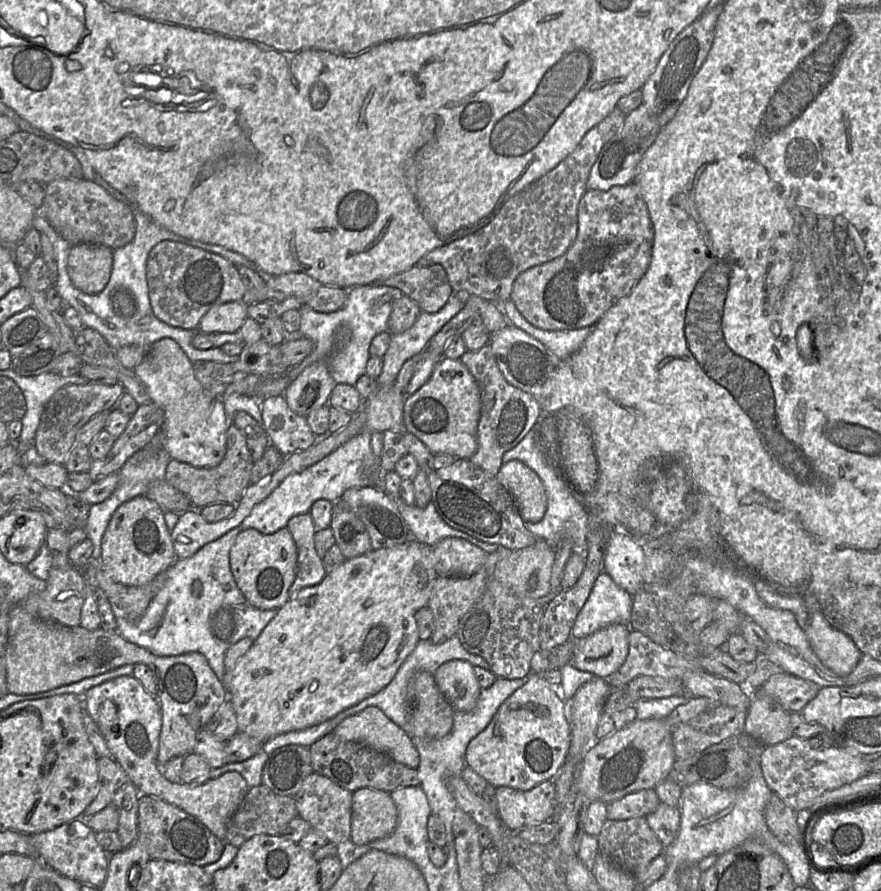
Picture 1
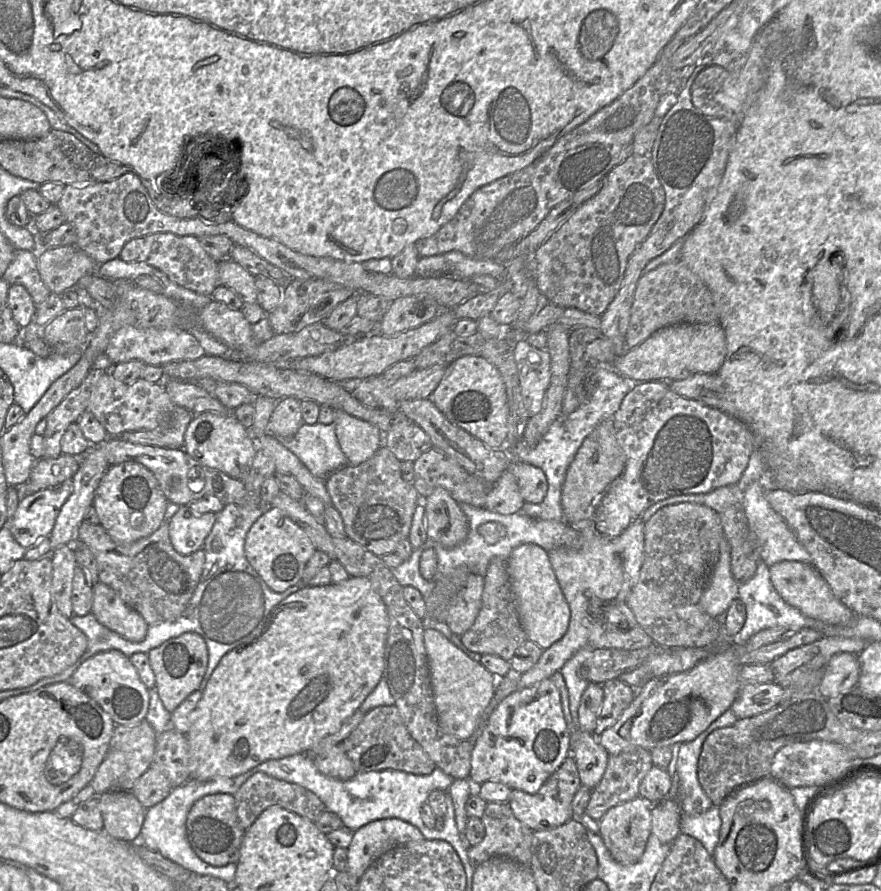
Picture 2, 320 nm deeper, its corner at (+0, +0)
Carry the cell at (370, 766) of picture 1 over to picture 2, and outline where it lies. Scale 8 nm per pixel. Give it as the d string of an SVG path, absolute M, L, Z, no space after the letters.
M395 705L379 706L366 713L341 746L356 773L397 770L416 775L429 775L436 767L421 745L408 732Z

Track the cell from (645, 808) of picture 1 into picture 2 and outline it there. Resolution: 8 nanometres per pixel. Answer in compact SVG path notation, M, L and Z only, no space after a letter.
M641 747L609 755L605 772L597 786L592 789L585 813L599 821L610 808L639 796L640 783L653 766L651 757L651 751Z

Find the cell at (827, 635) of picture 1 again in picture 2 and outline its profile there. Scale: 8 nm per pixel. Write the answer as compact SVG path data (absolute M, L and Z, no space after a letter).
M784 560L770 566L770 573L772 583L783 600L807 617L841 627L854 622L855 614L833 594L826 580L812 564Z

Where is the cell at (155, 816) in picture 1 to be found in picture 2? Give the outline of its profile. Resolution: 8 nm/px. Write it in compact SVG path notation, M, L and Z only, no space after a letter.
M211 794L197 800L186 819L187 840L195 854L209 865L237 863L245 830L239 824L232 794Z

